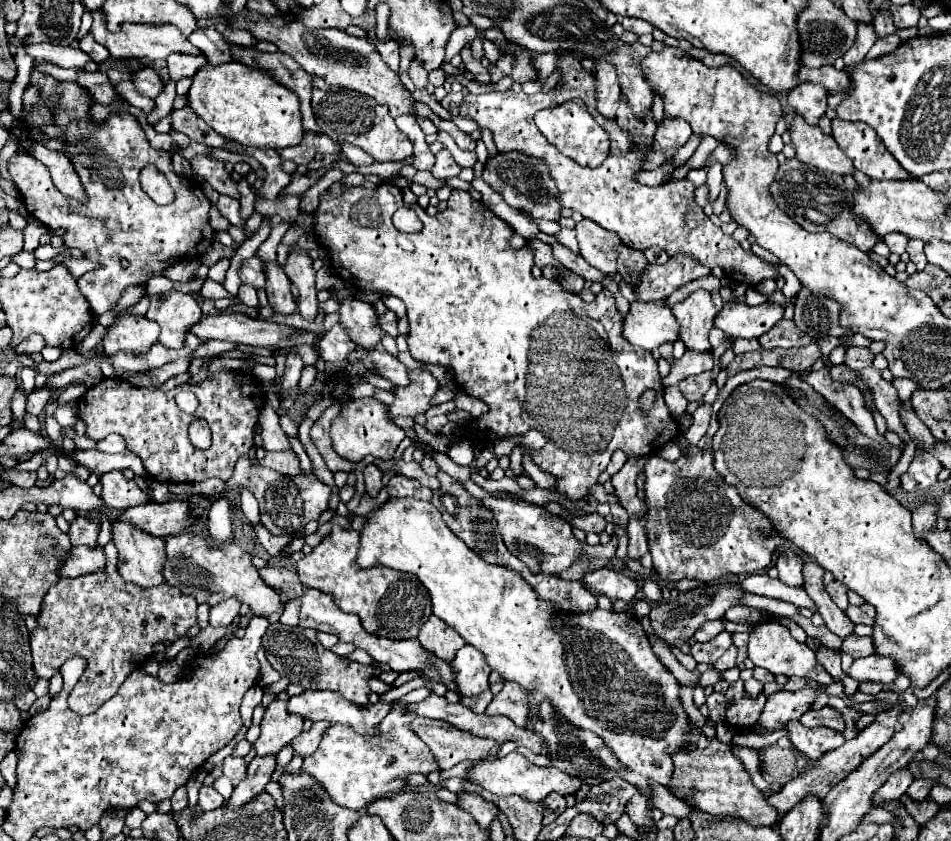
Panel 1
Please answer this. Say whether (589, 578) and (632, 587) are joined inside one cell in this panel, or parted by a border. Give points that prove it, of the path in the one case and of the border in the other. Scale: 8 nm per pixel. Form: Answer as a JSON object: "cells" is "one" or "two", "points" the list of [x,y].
{"cells":"one","points":[[611,585]]}

